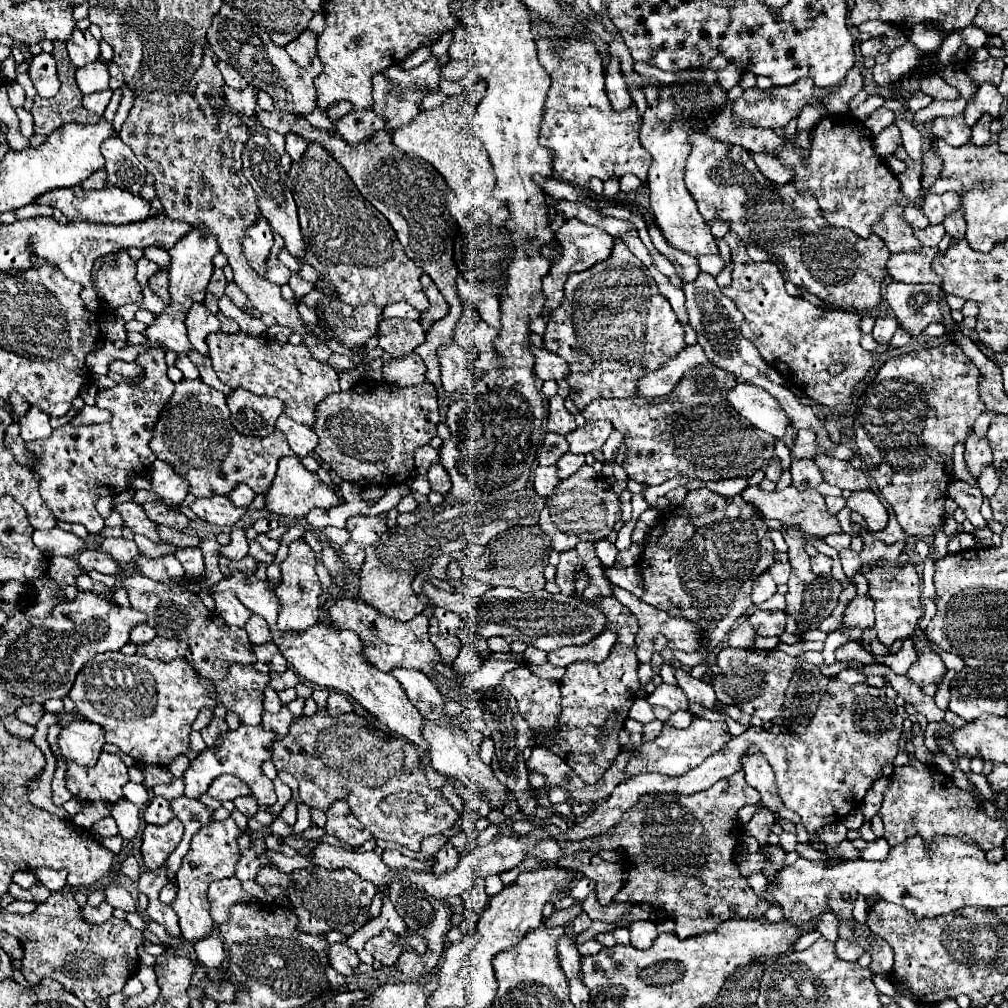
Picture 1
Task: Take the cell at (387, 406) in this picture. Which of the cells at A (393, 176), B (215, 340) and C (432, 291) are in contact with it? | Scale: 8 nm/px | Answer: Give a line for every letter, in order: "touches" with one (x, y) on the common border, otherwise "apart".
A: touches (431, 383)
B: touches (317, 405)
C: apart

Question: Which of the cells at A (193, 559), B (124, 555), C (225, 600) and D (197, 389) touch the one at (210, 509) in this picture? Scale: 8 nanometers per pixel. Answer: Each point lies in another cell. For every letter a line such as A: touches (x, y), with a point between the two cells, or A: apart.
A: apart
B: apart
C: apart
D: touches (213, 495)

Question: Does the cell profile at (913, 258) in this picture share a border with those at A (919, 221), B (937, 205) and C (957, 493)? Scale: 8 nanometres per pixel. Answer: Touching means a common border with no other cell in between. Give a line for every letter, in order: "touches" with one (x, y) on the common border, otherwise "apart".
A: apart
B: apart
C: apart

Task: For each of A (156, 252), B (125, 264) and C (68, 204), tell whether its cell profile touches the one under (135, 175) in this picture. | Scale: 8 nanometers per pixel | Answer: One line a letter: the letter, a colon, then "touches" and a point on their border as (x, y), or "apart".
A: apart
B: apart
C: touches (122, 189)

